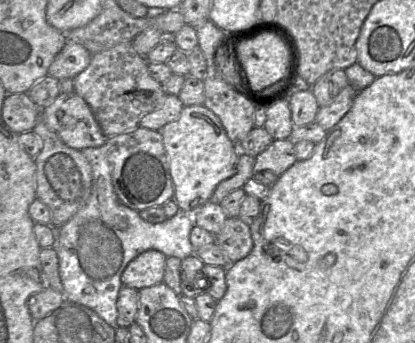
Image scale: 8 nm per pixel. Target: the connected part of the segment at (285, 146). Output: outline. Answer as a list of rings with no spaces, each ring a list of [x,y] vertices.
[[[290,139],[274,140],[262,153],[255,157],[254,173],[270,170],[282,175],[297,161],[295,144]]]

